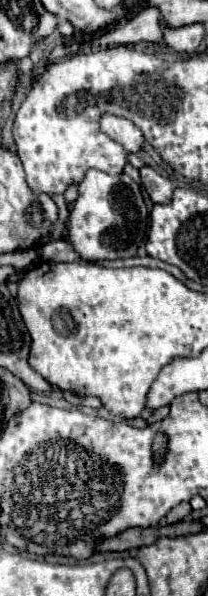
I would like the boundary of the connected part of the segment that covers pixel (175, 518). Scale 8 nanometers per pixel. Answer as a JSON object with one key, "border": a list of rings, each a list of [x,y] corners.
{"border":[[[179,503],[177,507],[173,507],[173,509],[167,513],[165,521],[167,521],[167,523],[179,523],[179,521],[183,521],[189,513],[191,513],[191,505],[189,505],[189,503]]]}

